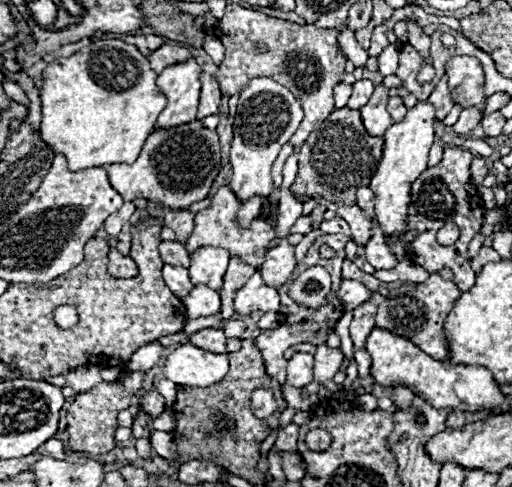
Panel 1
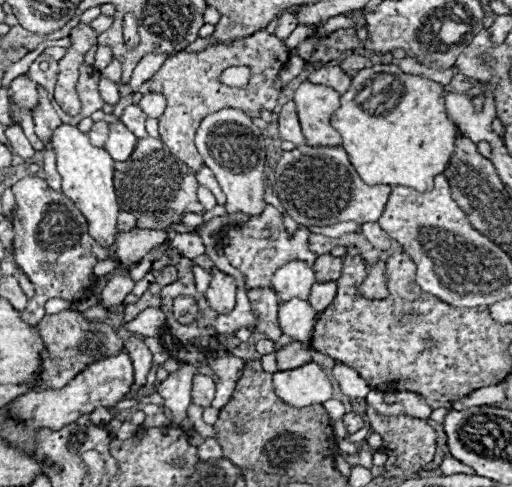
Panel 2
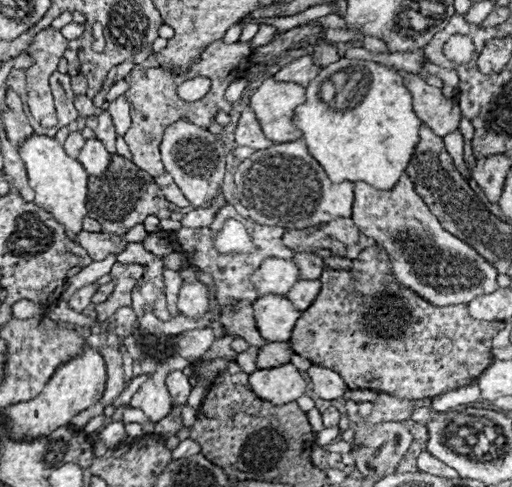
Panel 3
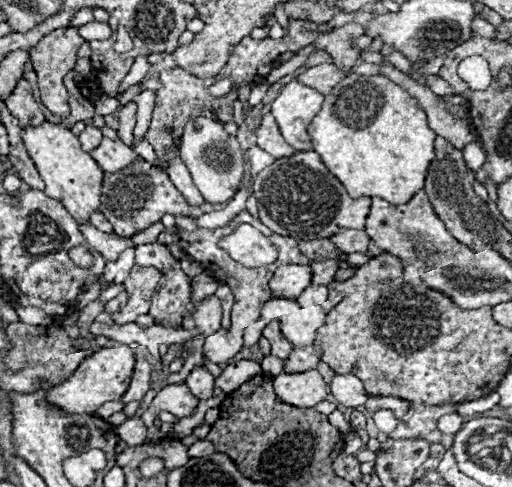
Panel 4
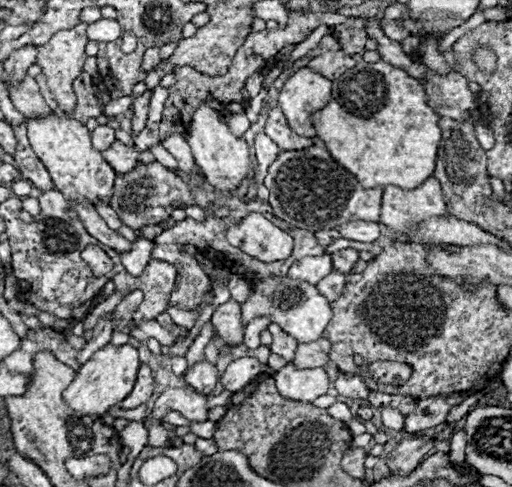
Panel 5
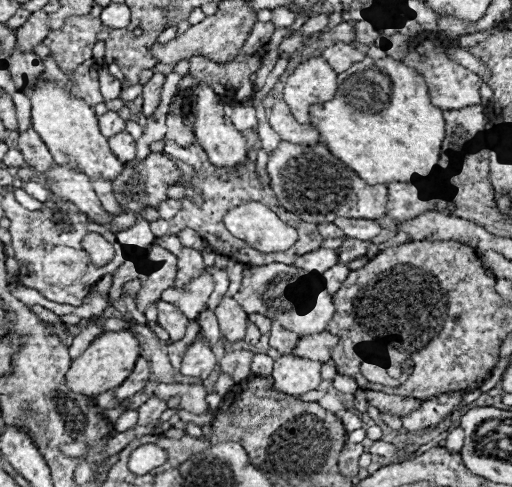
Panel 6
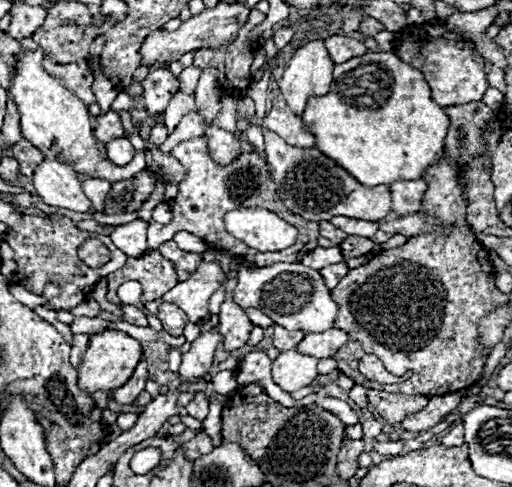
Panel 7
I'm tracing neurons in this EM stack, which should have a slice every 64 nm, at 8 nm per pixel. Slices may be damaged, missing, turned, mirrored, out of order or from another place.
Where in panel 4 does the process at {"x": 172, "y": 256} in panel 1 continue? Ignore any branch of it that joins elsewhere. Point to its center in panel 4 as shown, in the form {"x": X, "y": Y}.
{"x": 323, "y": 272}

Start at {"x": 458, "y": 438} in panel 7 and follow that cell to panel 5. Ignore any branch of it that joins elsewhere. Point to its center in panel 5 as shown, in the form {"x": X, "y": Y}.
{"x": 457, "y": 458}

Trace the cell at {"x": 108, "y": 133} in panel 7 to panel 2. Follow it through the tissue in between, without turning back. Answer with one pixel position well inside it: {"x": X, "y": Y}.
{"x": 98, "y": 136}

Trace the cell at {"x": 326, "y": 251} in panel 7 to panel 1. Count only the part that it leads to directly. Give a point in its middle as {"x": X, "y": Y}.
{"x": 208, "y": 266}

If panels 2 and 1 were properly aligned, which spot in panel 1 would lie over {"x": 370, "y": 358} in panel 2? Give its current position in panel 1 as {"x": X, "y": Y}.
{"x": 127, "y": 335}

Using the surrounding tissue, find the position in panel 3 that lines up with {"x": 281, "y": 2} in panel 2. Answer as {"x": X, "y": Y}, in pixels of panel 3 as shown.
{"x": 237, "y": 12}

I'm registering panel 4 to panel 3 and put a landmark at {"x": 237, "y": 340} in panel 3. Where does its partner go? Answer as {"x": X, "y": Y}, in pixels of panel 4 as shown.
{"x": 263, "y": 347}

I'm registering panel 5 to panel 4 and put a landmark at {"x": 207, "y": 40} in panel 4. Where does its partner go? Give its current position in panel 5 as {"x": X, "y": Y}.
{"x": 213, "y": 36}

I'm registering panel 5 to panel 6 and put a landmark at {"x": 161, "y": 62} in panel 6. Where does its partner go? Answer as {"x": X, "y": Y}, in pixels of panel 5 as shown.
{"x": 153, "y": 72}

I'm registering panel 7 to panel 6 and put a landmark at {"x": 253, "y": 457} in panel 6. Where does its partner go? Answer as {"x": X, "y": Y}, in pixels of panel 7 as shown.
{"x": 254, "y": 457}

